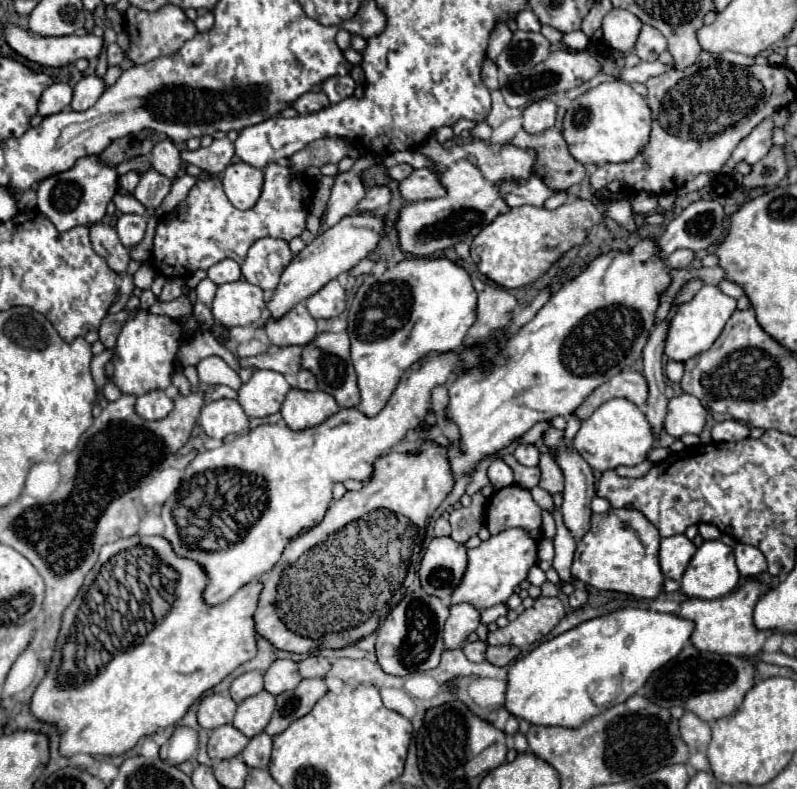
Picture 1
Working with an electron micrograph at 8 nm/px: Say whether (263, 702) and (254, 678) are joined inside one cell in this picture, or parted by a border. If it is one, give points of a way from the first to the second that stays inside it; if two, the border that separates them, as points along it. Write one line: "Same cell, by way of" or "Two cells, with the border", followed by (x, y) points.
Two cells, with the border (238, 705), (241, 702), (244, 702), (247, 698), (253, 697), (255, 694), (259, 694), (259, 692), (262, 692), (264, 689)

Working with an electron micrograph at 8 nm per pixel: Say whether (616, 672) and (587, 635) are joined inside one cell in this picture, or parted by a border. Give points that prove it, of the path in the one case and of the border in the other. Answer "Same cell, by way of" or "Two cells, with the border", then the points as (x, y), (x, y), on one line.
Same cell, by way of (613, 658)

